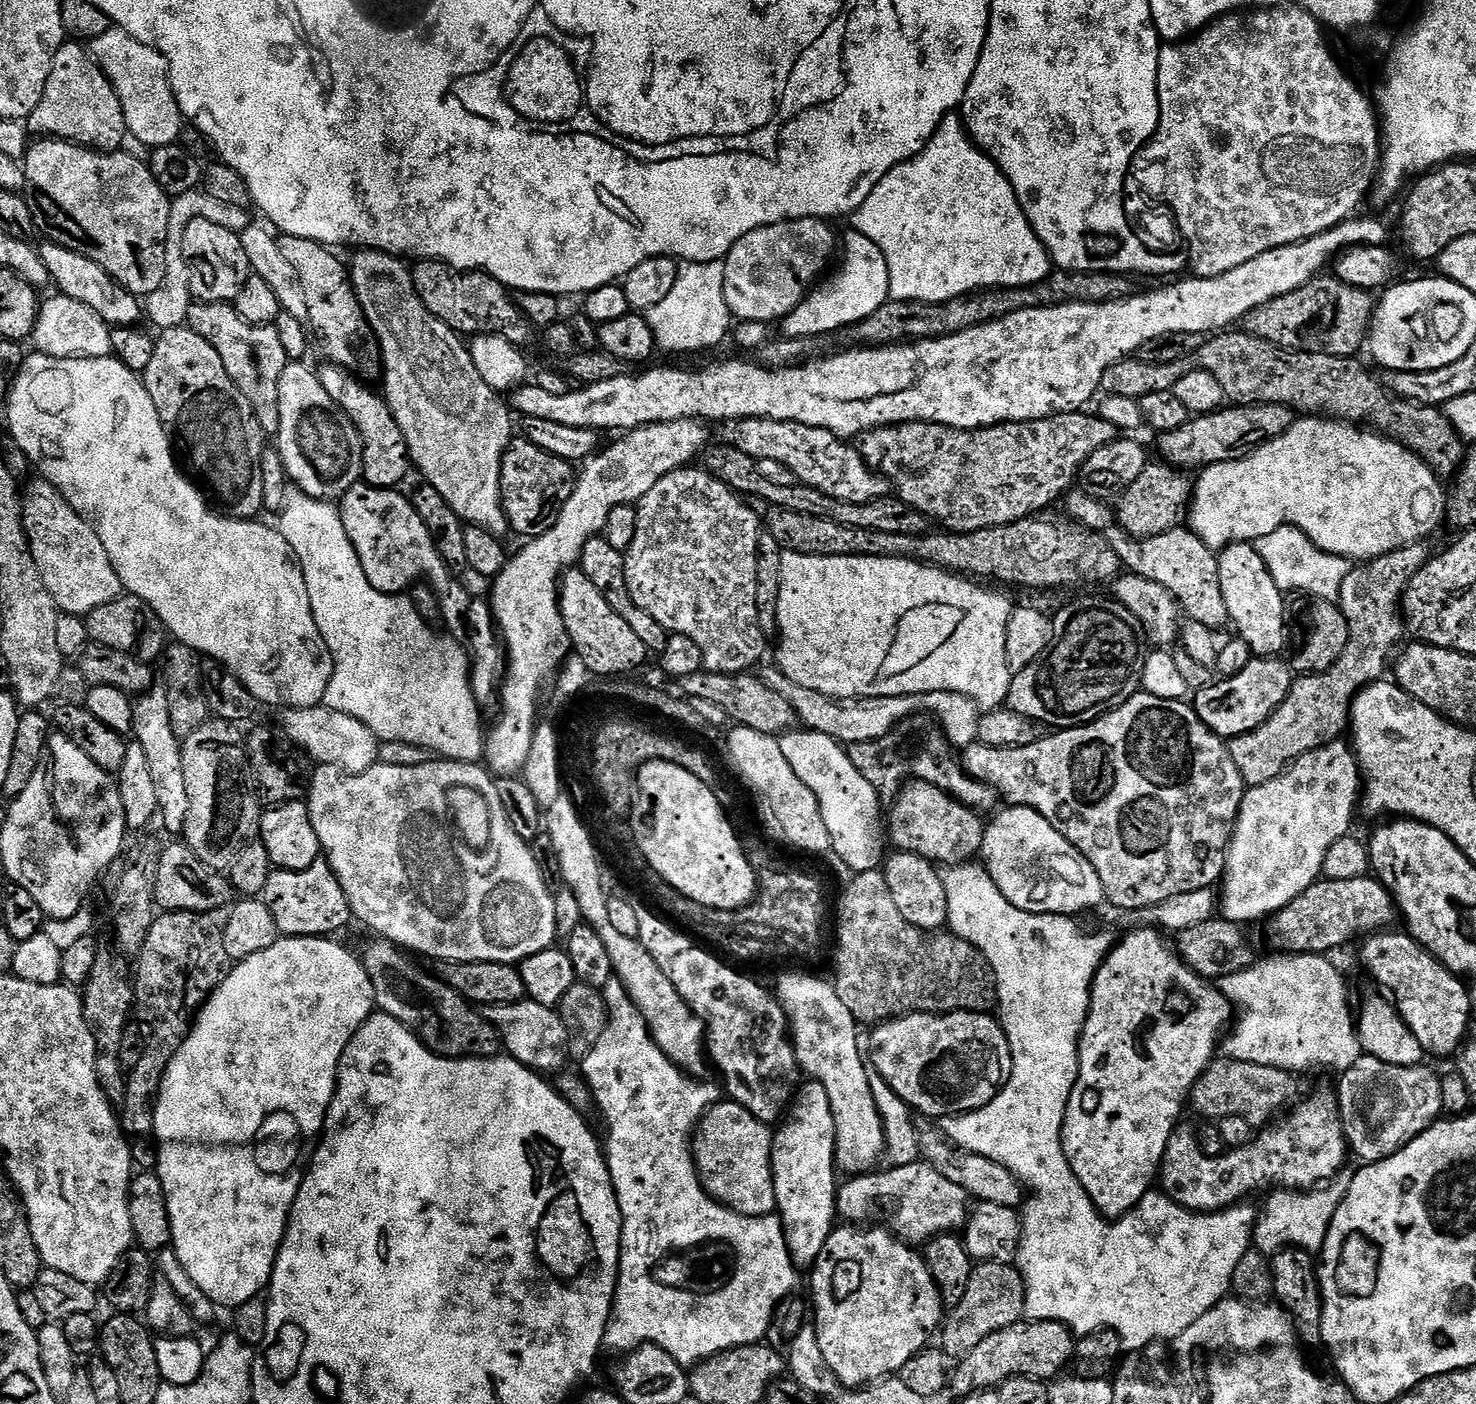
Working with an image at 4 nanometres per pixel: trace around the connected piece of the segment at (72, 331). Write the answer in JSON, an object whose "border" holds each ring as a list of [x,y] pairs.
{"border":[[[52,294],[49,300],[45,299],[40,305],[40,313],[34,322],[30,344],[36,347],[33,349],[41,356],[101,360],[112,356],[111,333],[110,325],[102,318],[98,318],[98,314],[90,310],[90,306],[74,302],[74,298],[69,296]]]}

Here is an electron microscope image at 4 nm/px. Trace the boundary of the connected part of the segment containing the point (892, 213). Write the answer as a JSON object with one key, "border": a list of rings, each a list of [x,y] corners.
{"border":[[[949,114],[941,122],[938,130],[929,138],[928,145],[913,160],[896,164],[894,170],[890,170],[886,174],[886,178],[882,178],[882,182],[878,182],[878,186],[874,186],[874,190],[870,190],[870,198],[866,198],[866,202],[862,202],[862,206],[858,206],[852,213],[850,223],[855,231],[870,238],[870,242],[874,242],[878,246],[878,250],[882,250],[882,258],[886,258],[886,266],[890,270],[888,294],[893,300],[913,300],[923,304],[937,304],[946,302],[950,298],[958,298],[967,292],[979,292],[990,288],[1029,288],[1048,279],[1054,268],[1048,255],[1048,249],[1036,237],[1036,231],[1030,226],[1010,182],[1004,177],[999,166],[982,149],[973,144],[972,137],[968,135],[964,127],[963,119],[956,114]]]}

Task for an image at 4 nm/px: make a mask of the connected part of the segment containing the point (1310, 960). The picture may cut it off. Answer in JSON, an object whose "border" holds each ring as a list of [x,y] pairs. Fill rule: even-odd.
{"border":[[[1305,952],[1282,954],[1278,958],[1278,960],[1259,959],[1246,970],[1224,976],[1218,981],[1221,994],[1231,1000],[1239,1011],[1240,1008],[1244,1011],[1241,1016],[1239,1013],[1231,1029],[1232,1037],[1230,1032],[1223,1041],[1223,1055],[1229,1060],[1238,1062],[1287,1068],[1296,1074],[1300,1074],[1303,1068],[1333,1068],[1336,1074],[1344,1073],[1350,1066],[1354,1066],[1354,1062],[1358,1062],[1362,1049],[1358,1024],[1354,1019],[1354,1004],[1352,1008],[1351,1002],[1348,1001],[1348,984],[1344,981],[1343,974],[1324,954]]]}

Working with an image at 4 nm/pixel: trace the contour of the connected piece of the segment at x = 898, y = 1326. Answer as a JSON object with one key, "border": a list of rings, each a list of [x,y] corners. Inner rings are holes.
{"border":[[[883,1226],[833,1228],[810,1275],[812,1304],[816,1307],[814,1327],[818,1334],[818,1350],[822,1350],[826,1366],[834,1370],[837,1380],[846,1388],[863,1388],[877,1380],[895,1377],[902,1366],[914,1358],[914,1354],[929,1347],[931,1340],[928,1339],[935,1332],[937,1335],[941,1327],[946,1309],[923,1255],[915,1247],[896,1239]]]}

